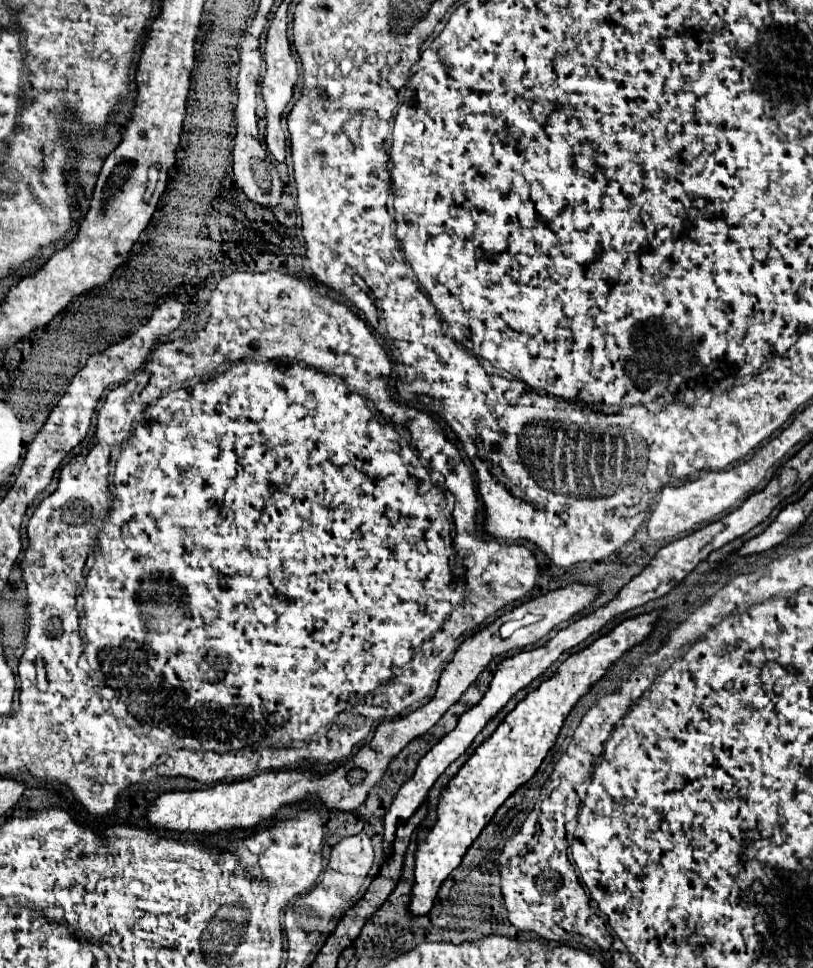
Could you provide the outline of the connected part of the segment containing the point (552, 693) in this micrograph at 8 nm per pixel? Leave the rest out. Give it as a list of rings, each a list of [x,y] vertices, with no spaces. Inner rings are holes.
[[[649,613],[627,619],[611,633],[599,637],[587,649],[567,657],[559,665],[557,673],[551,679],[543,681],[539,689],[531,691],[457,771],[457,775],[449,781],[447,789],[439,797],[437,821],[427,833],[419,833],[417,839],[413,869],[415,885],[411,889],[411,901],[407,905],[411,917],[427,915],[431,911],[441,883],[449,877],[455,865],[461,863],[463,855],[479,837],[481,829],[493,819],[495,811],[503,805],[503,801],[535,775],[547,751],[553,747],[565,717],[579,701],[579,697],[585,695],[589,687],[597,683],[617,659],[621,659],[633,645],[641,643],[651,633],[657,615],[659,613]]]

